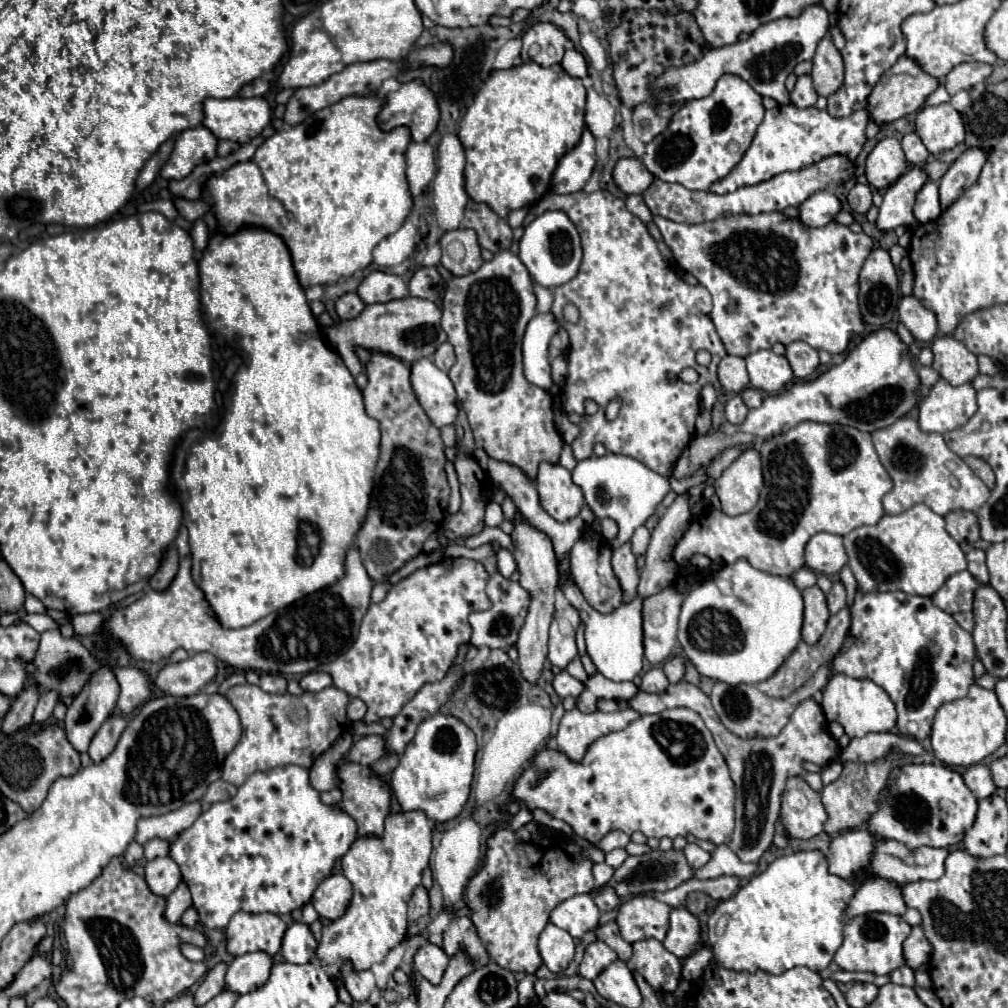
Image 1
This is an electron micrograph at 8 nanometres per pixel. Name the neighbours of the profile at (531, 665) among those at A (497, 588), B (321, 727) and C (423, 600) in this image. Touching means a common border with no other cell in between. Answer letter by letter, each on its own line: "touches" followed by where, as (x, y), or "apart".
A: touches (527, 609)
B: apart
C: apart

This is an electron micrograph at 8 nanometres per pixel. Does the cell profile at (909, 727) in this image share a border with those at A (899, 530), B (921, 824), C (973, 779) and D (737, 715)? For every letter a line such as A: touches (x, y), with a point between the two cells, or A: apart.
A: touches (893, 590)
B: apart
C: apart
D: touches (830, 669)

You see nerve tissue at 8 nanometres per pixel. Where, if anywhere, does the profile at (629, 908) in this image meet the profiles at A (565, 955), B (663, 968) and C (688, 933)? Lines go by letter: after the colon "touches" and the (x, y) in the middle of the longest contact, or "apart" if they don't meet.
A: apart
B: touches (647, 938)
C: touches (668, 924)

